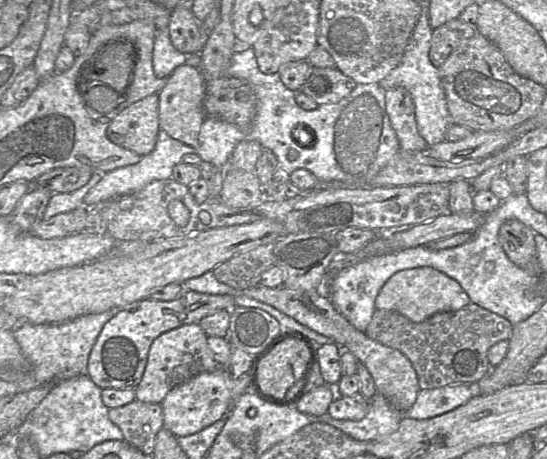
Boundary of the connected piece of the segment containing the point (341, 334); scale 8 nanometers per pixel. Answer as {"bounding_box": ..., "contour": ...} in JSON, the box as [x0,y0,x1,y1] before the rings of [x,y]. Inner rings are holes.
{"bounding_box":[237,285,421,412],"contour":[[[257,285],[237,291],[273,306],[310,329],[332,338],[342,349],[352,352],[358,362],[364,364],[373,376],[378,392],[385,396],[397,410],[406,412],[416,402],[421,388],[411,361],[399,350],[385,346],[356,329],[334,306],[323,289],[321,291],[292,290],[283,285],[277,288]]]}

